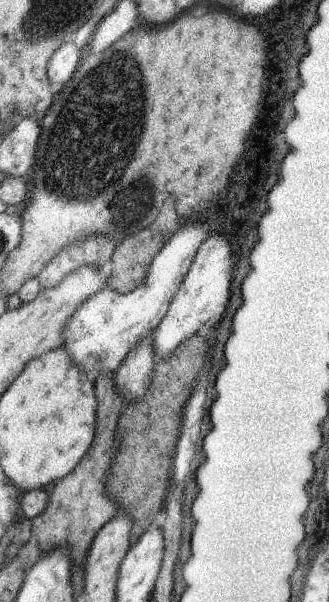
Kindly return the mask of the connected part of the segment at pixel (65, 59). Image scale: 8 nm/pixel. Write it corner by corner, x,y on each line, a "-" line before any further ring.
73,40
63,43
49,60
46,73
50,82
65,84
73,76
75,68
81,63
81,50
78,50

